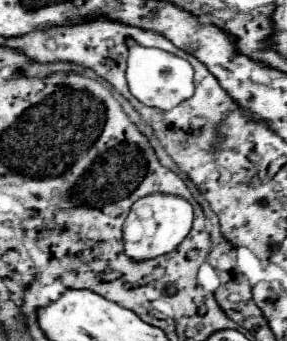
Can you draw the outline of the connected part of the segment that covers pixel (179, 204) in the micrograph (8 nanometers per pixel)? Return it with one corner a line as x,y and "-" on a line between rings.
147,195
133,203
131,213
123,225
123,241
125,255
133,261
147,261
159,255
171,253
179,247
179,243
187,237
193,223
193,207
189,201
177,195

